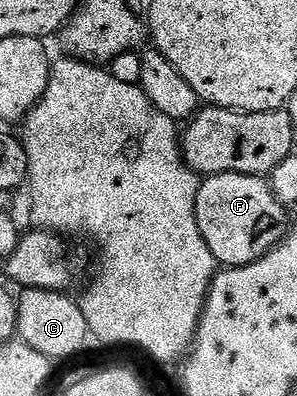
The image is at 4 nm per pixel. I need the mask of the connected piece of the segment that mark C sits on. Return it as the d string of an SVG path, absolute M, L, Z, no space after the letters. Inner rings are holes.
M30 287L20 292L16 300L18 309L18 325L16 334L22 343L35 349L37 354L45 354L49 360L69 359L72 355L77 355L85 347L85 342L90 342L91 336L87 317L83 317L83 309L76 298L59 291L48 291L47 289L35 289Z

